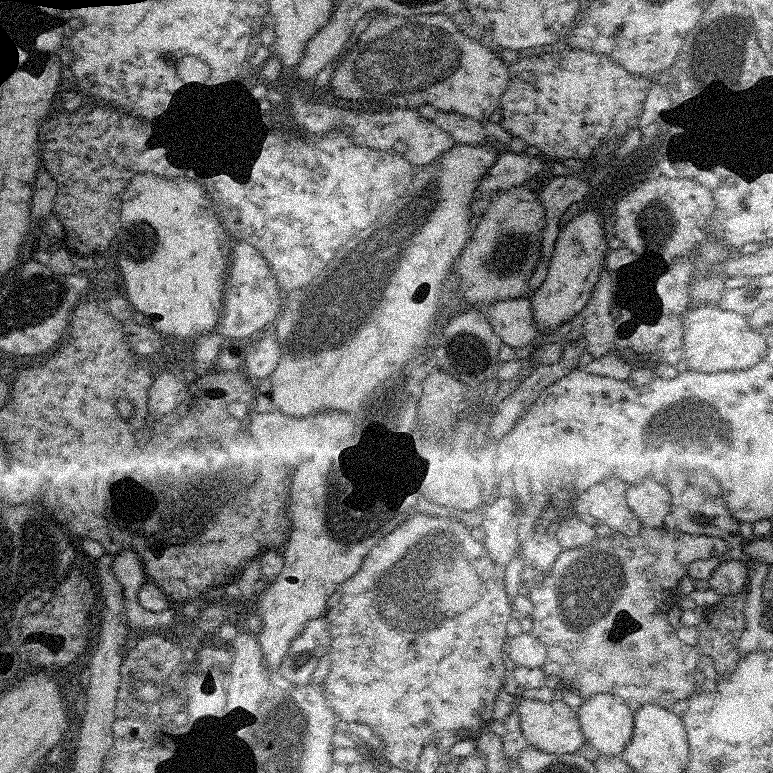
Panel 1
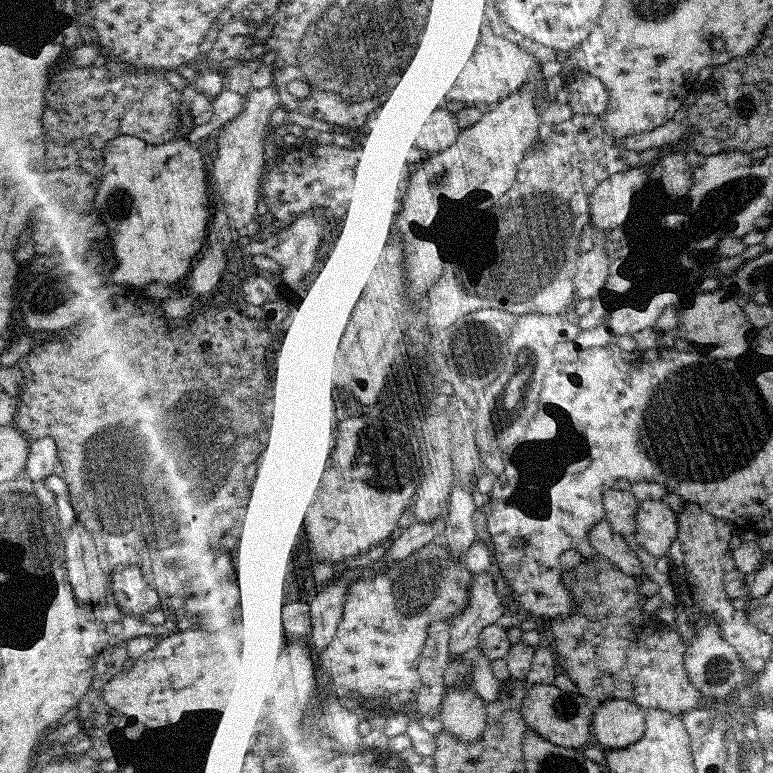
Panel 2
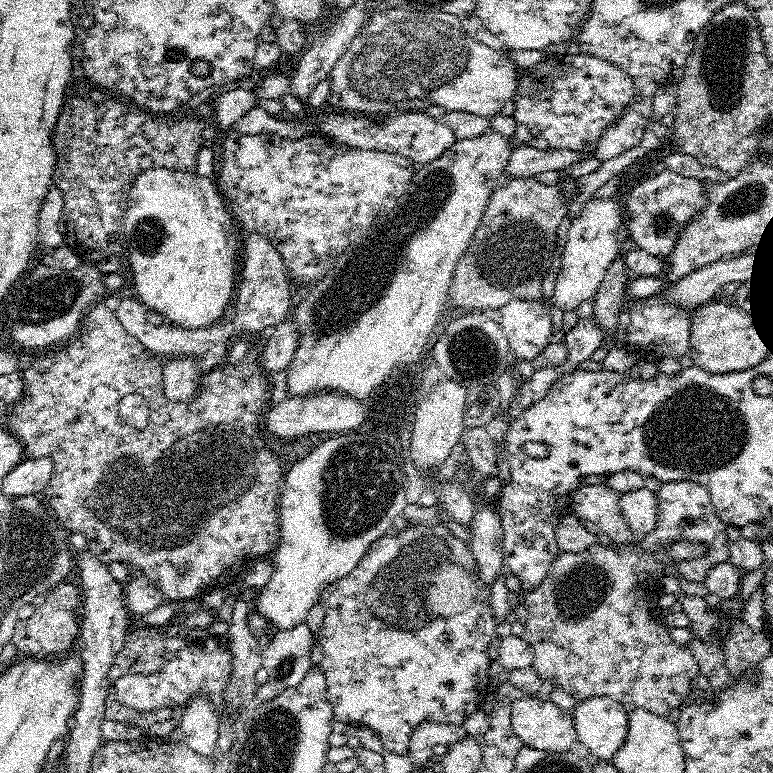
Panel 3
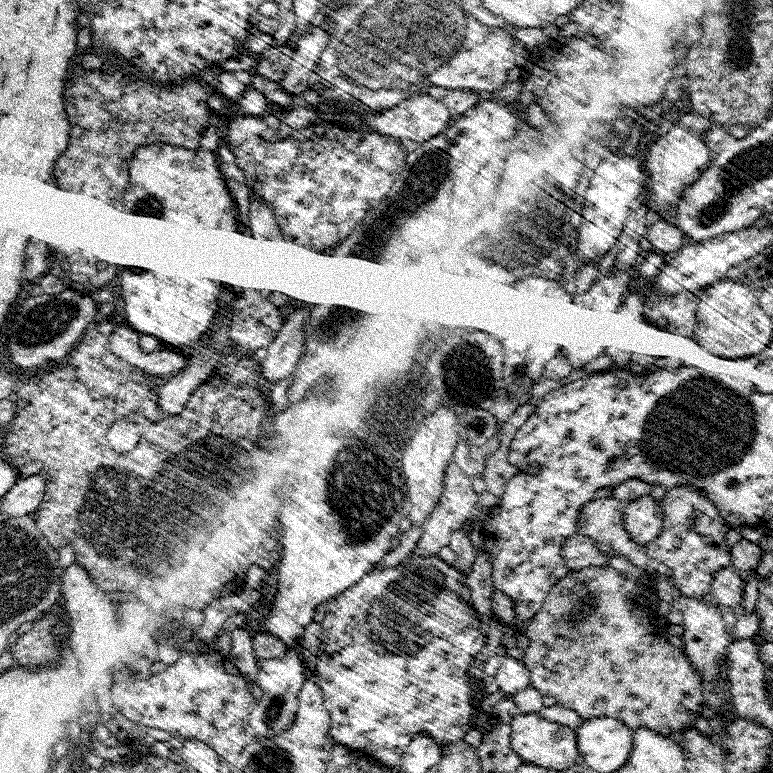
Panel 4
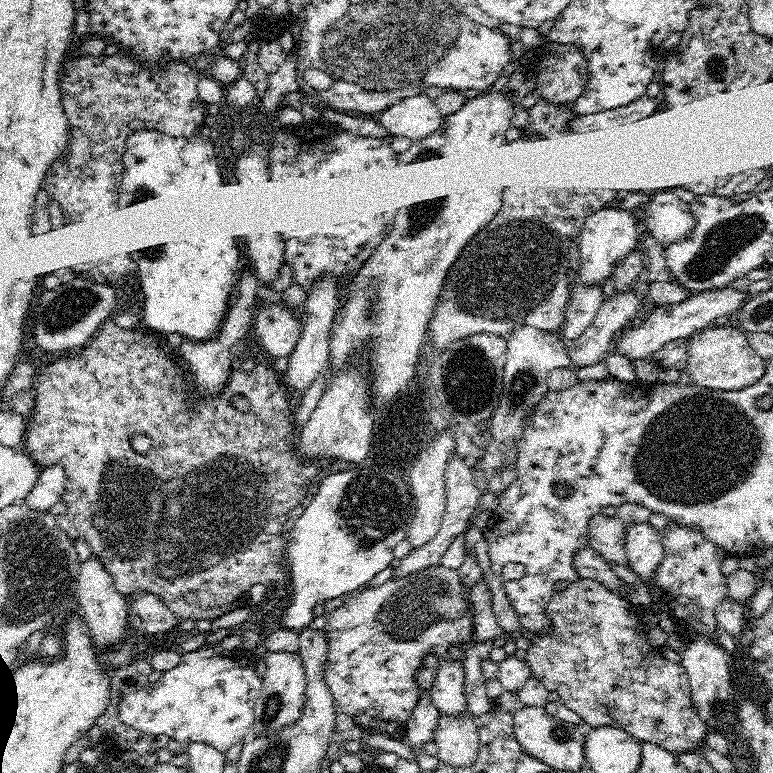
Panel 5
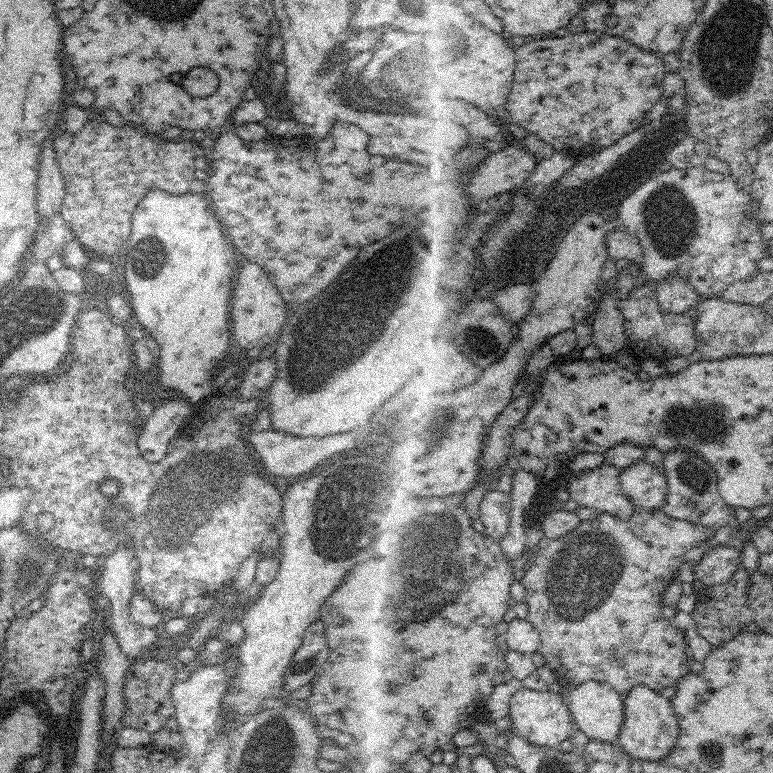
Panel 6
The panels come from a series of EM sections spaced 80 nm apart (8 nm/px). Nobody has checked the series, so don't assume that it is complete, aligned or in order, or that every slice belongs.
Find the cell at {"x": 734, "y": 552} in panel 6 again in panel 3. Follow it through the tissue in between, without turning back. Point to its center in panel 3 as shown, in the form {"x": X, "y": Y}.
{"x": 725, "y": 581}

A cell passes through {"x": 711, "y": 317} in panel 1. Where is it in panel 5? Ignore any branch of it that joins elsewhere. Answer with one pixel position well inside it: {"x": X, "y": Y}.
{"x": 720, "y": 358}

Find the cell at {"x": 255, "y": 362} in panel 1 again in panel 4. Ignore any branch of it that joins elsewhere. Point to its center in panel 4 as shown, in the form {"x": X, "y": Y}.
{"x": 285, "y": 353}

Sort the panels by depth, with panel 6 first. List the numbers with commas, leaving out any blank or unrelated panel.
6, 1, 3, 4, 5, 2

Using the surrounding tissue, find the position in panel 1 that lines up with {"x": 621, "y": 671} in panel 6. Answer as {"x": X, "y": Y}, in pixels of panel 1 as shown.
{"x": 628, "y": 682}

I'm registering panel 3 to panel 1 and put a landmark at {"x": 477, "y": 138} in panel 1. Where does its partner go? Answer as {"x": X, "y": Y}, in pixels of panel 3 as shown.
{"x": 485, "y": 137}

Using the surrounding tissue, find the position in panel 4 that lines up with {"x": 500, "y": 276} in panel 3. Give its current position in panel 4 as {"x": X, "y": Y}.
{"x": 510, "y": 246}

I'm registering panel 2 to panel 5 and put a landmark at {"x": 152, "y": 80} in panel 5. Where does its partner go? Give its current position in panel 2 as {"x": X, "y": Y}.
{"x": 137, "y": 94}

